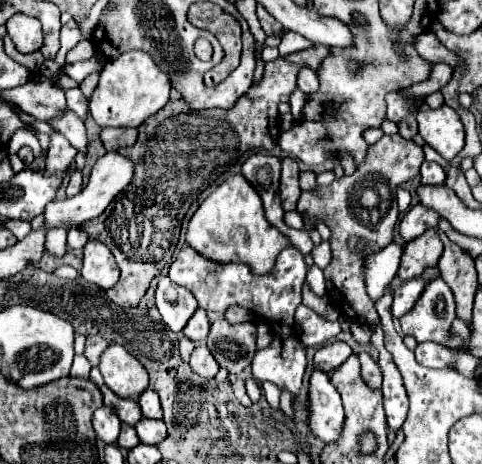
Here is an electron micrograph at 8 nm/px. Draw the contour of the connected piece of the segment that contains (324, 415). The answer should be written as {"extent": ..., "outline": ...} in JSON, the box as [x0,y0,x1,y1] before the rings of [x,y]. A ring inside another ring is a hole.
{"extent":[310,369,344,443],"outline":[[[316,369],[310,377],[310,427],[314,435],[334,443],[342,433],[344,419],[340,393],[332,385],[330,375]]]}

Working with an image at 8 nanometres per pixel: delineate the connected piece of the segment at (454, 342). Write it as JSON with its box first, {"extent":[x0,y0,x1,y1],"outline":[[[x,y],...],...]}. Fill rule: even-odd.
{"extent":[400,277,466,351],"outline":[[[438,277],[438,279],[428,283],[428,287],[420,295],[418,303],[414,305],[414,309],[400,317],[400,325],[402,325],[404,335],[412,335],[418,343],[434,341],[434,343],[442,343],[444,347],[450,347],[450,351],[460,351],[460,349],[466,349],[466,343],[464,343],[462,337],[452,333],[452,321],[454,319],[456,319],[454,295],[452,295],[450,287]]]}

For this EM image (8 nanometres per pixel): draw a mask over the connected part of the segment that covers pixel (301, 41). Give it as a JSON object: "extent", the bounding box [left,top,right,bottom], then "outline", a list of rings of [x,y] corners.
{"extent":[278,31,312,57],"outline":[[[286,31],[286,35],[282,37],[282,43],[280,43],[278,49],[280,49],[280,55],[284,57],[284,55],[290,55],[290,53],[308,49],[308,47],[312,47],[312,43],[306,37],[302,37],[302,35],[294,33],[294,31]]]}

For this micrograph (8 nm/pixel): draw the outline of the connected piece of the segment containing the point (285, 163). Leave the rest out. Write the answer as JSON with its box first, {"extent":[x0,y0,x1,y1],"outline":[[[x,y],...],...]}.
{"extent":[280,157,300,211],"outline":[[[286,157],[282,159],[282,179],[280,179],[280,199],[284,211],[294,211],[296,209],[299,189],[300,169],[296,159]]]}

